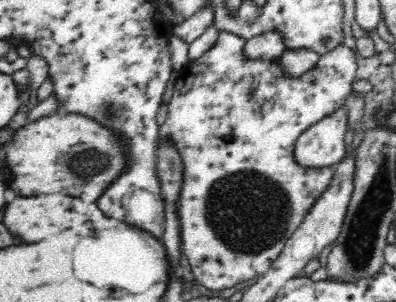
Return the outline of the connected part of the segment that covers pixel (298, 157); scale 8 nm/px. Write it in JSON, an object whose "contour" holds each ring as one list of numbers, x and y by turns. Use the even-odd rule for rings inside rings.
{"contour":[[343,107,306,129,295,140,295,162,304,169,334,167,347,155,344,137,347,115]]}

